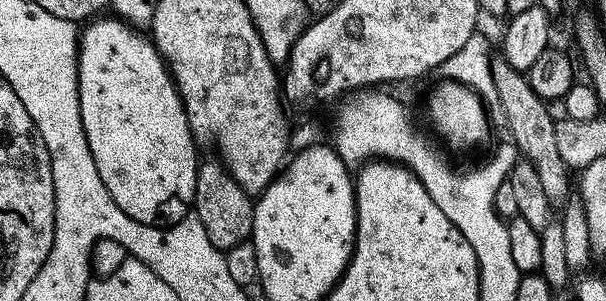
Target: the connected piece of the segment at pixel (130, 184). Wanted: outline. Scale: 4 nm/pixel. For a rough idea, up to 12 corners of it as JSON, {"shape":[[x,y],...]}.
{"shape":[[132,25],[79,37],[83,131],[111,199],[155,225],[192,206],[177,84]]}

